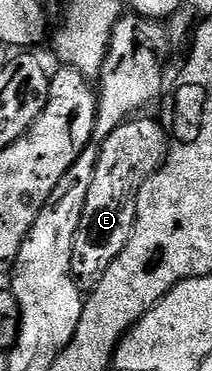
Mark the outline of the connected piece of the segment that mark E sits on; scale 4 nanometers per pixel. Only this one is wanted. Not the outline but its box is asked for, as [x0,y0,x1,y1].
[72,117,168,293]

